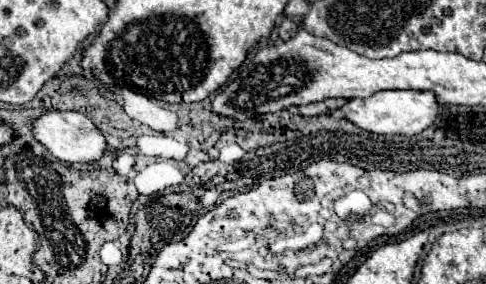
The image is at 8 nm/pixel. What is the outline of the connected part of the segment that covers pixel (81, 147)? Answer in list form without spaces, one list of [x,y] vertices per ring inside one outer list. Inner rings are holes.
[[[47,110],[39,118],[31,122],[31,130],[35,140],[39,140],[55,158],[61,162],[93,162],[99,160],[107,150],[103,134],[93,126],[93,122],[79,112],[73,110]]]

